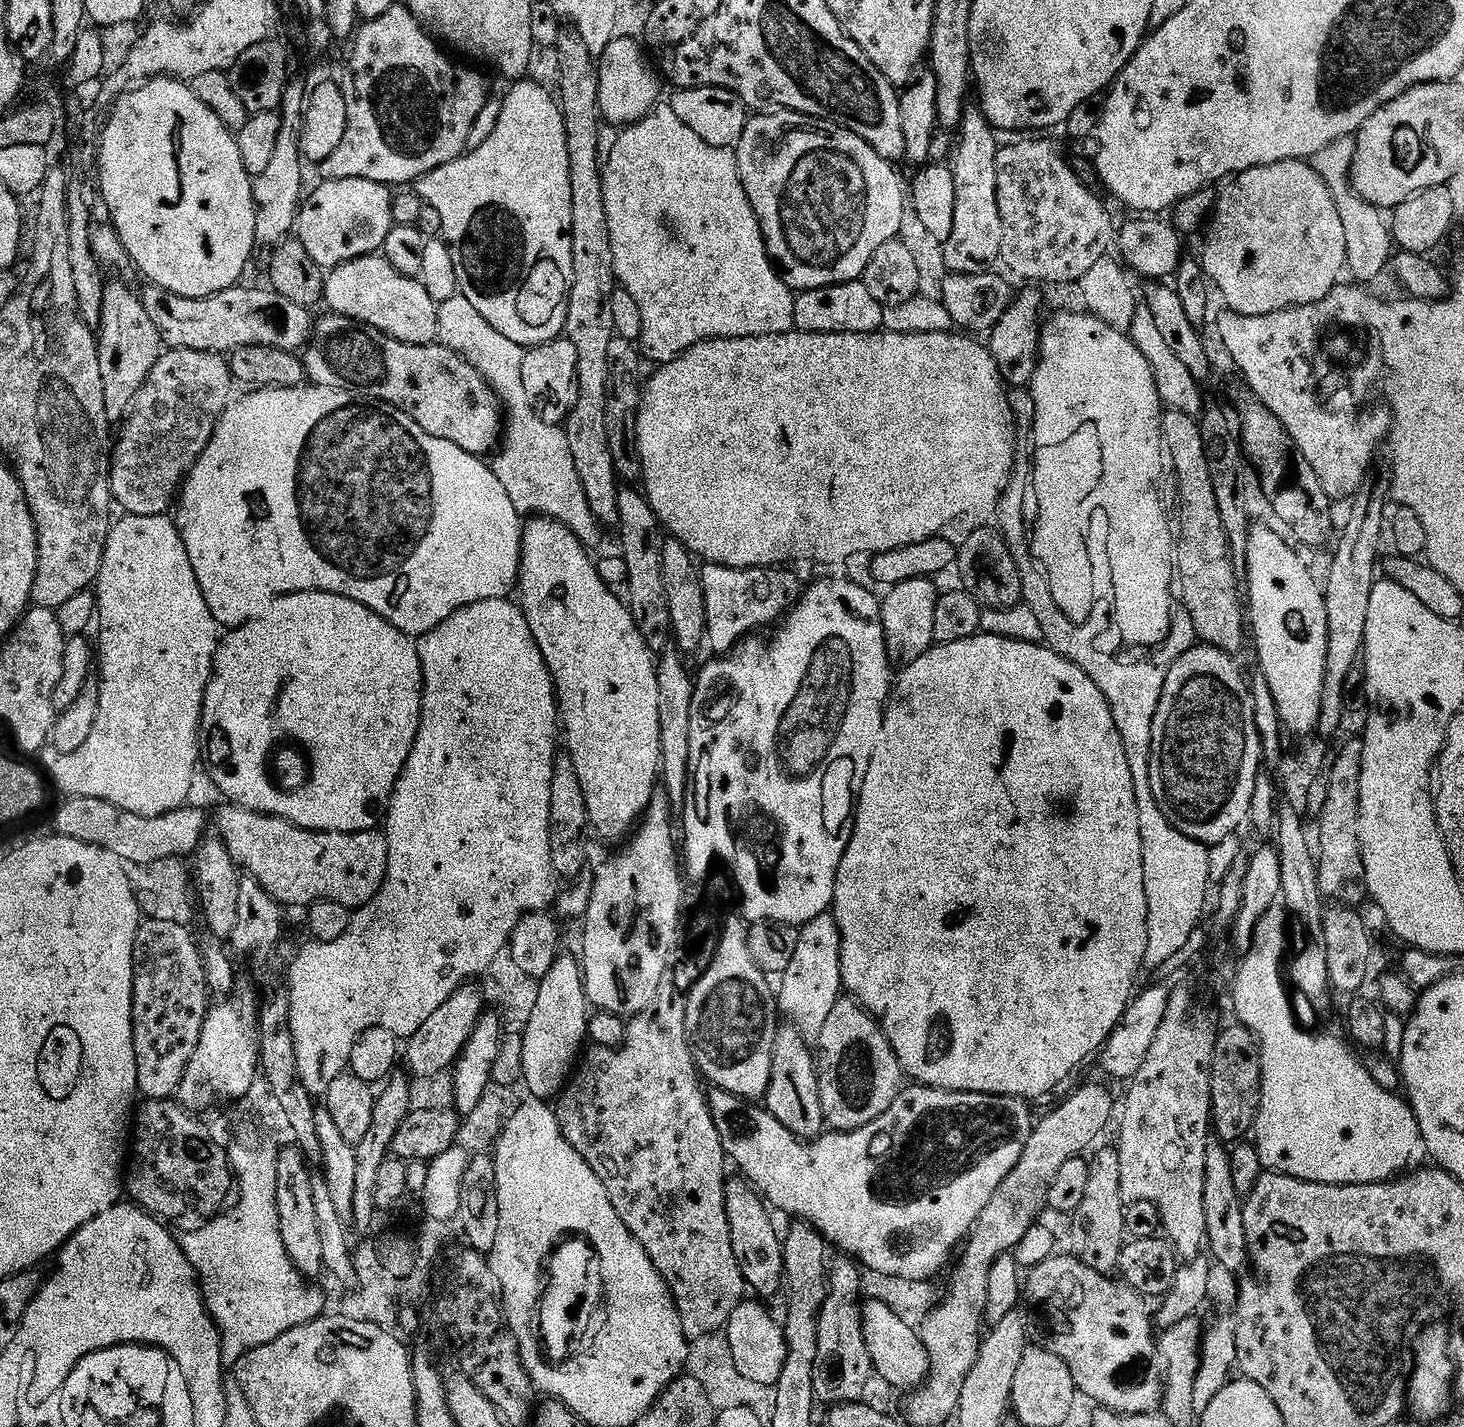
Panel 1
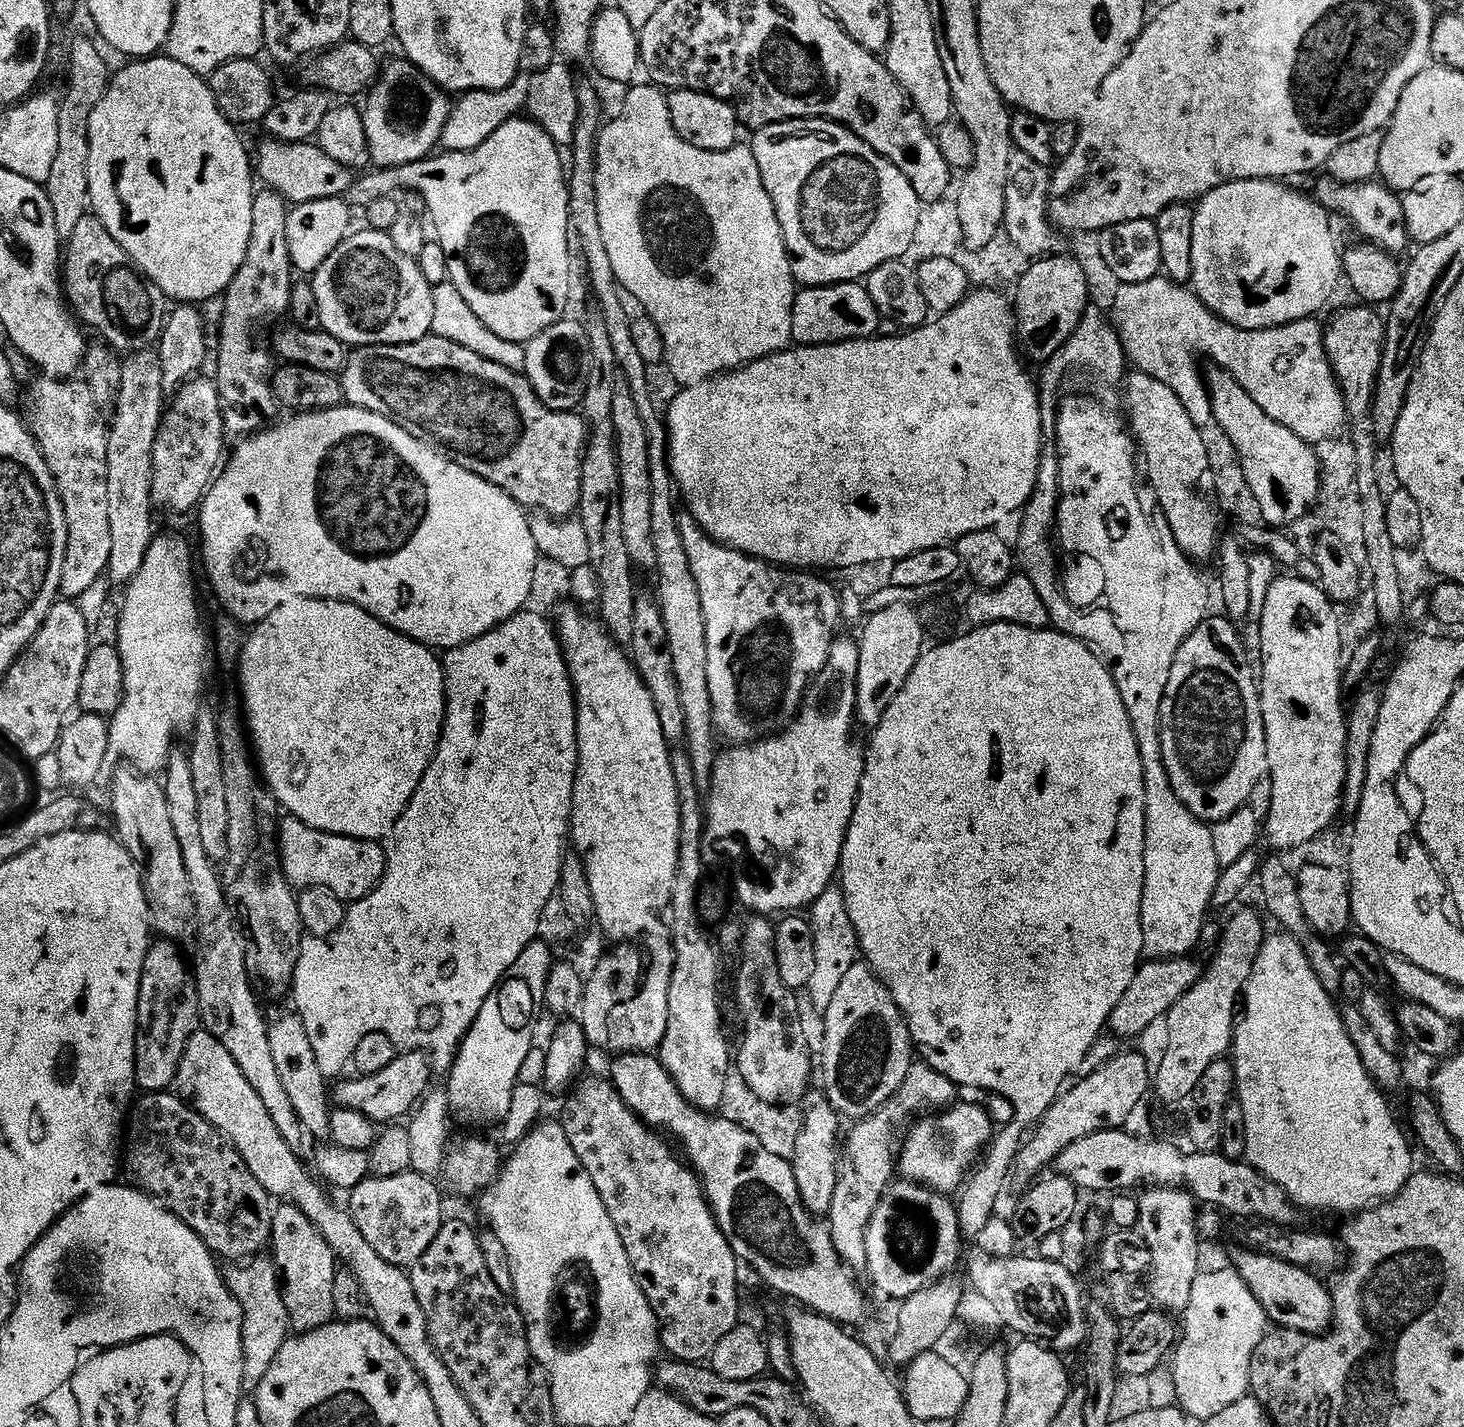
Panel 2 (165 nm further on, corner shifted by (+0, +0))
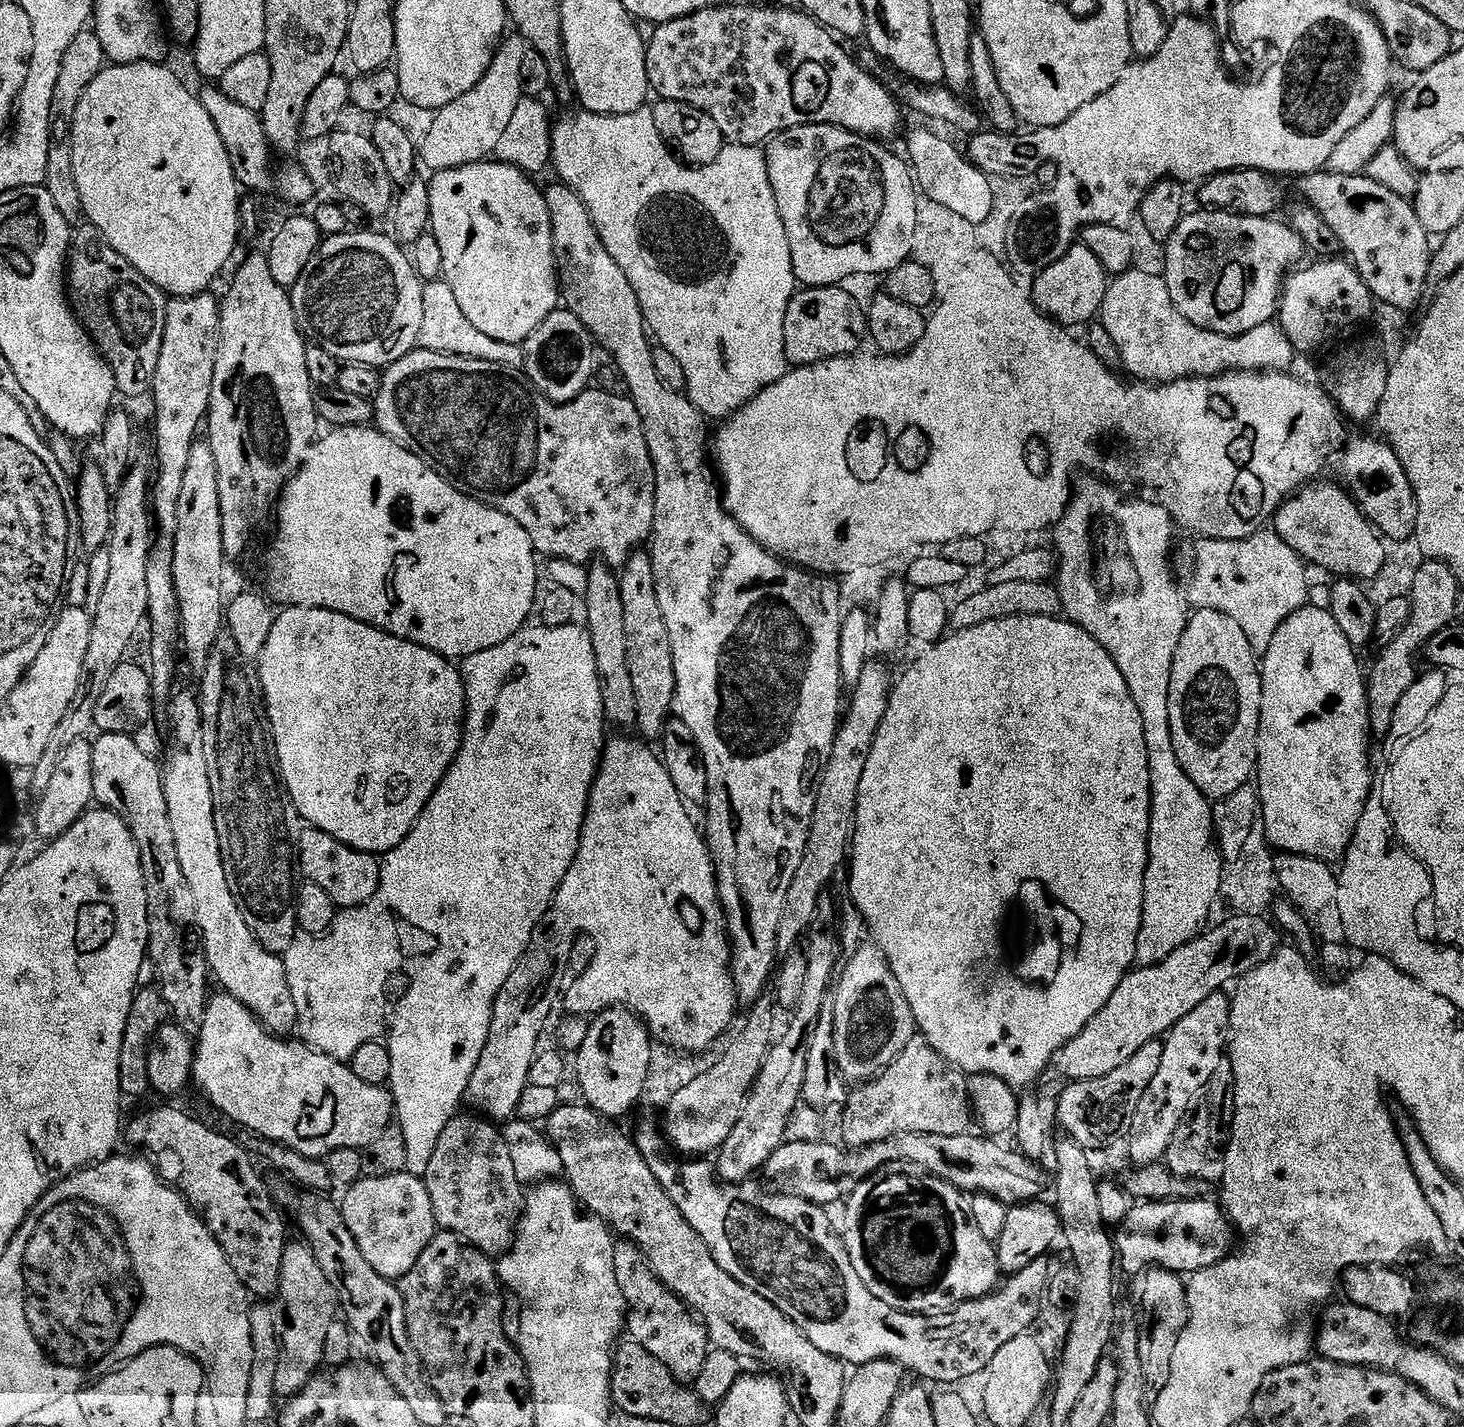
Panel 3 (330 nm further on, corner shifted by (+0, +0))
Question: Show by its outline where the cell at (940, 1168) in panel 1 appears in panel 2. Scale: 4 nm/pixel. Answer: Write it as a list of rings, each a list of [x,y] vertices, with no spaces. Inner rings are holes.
[[[960,1104],[941,1116],[927,1116],[920,1118],[925,1120],[917,1119],[907,1129],[908,1137],[905,1140],[903,1137],[902,1147],[898,1152],[899,1175],[901,1172],[904,1175],[901,1177],[930,1188],[933,1192],[955,1193],[988,1148],[994,1135],[994,1127],[992,1128],[991,1122],[988,1121],[987,1114],[974,1104]]]

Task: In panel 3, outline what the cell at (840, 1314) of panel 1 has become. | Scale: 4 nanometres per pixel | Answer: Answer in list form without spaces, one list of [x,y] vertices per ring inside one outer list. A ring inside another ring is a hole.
[[[919,1034],[913,1036],[911,1042],[890,1062],[890,1066],[879,1076],[857,1087],[847,1097],[847,1103],[843,1105],[844,1112],[844,1140],[848,1148],[861,1148],[870,1142],[882,1142],[882,1138],[890,1138],[890,1134],[902,1134],[903,1132],[921,1132],[922,1134],[950,1134],[962,1136],[969,1131],[970,1107],[967,1092],[965,1073],[952,1067],[948,1061],[943,1060],[930,1046],[930,1042]]]

